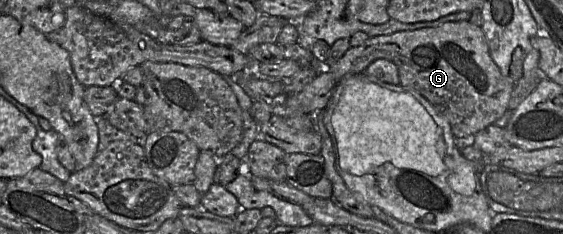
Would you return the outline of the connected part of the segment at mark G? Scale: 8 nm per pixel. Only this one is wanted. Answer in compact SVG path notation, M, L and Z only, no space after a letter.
M468 21L446 22L434 28L396 32L390 35L370 37L363 45L350 47L344 56L331 68L328 65L315 79L296 94L282 98L259 99L252 102L251 116L257 124L267 122L273 115L289 117L323 111L336 86L348 76L363 75L368 66L378 59L393 62L399 72L400 85L412 89L425 97L450 123L456 138L474 135L493 124L508 109L508 103L515 85L505 77L493 61L482 29Z

